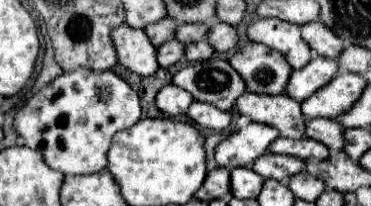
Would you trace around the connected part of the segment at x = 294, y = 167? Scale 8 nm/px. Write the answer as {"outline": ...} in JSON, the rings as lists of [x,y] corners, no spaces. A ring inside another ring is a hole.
{"outline":[[[264,153],[262,157],[258,157],[252,165],[252,169],[266,177],[266,179],[276,179],[276,181],[286,181],[290,179],[294,173],[304,171],[306,163],[302,159],[296,157],[286,157],[286,155],[276,155],[276,153]]]}

